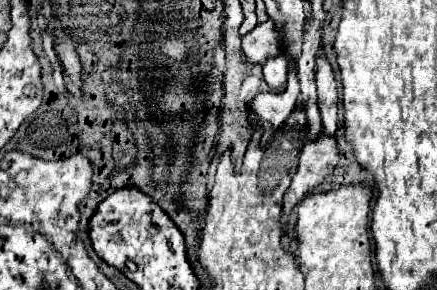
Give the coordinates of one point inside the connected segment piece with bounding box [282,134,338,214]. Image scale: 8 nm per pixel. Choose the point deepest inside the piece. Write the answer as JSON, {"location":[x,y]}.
{"location":[317,159]}

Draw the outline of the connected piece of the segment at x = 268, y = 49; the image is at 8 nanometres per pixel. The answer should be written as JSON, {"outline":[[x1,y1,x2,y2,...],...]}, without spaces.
{"outline":[[266,20,264,24,258,24,250,34,242,36,242,50,246,54,246,60,250,64,262,64,268,56,280,56,280,40,276,40,276,30,272,20]]}

